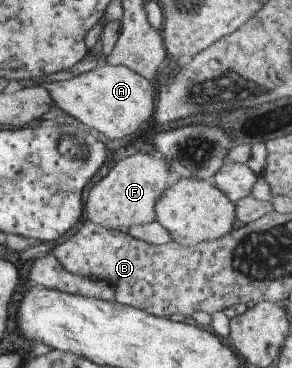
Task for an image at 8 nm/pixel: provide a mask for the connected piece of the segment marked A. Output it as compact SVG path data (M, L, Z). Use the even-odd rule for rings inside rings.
M99 63L91 71L73 76L72 78L57 81L48 81L44 84L49 92L51 103L62 112L75 118L83 127L92 132L101 133L107 139L123 139L139 129L139 125L146 125L152 121L154 114L155 95L157 88L154 83L141 77L138 73L127 69L125 66L110 66Z

